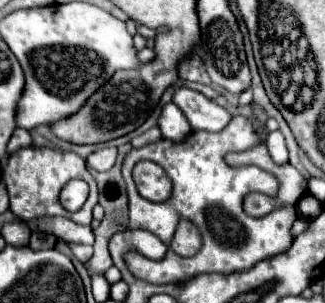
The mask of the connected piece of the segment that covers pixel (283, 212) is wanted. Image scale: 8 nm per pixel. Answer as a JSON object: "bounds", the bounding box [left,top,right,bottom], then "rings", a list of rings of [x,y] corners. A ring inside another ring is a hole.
{"bounds":[122,117,298,285],"rings":[[[232,117],[232,121],[218,133],[206,133],[206,131],[194,131],[184,141],[154,141],[150,145],[144,145],[140,149],[132,149],[122,163],[122,177],[128,187],[128,201],[130,201],[130,221],[128,229],[144,229],[160,237],[162,243],[170,245],[178,221],[188,219],[194,223],[202,235],[202,247],[192,257],[180,257],[174,251],[166,251],[166,255],[160,261],[148,259],[140,255],[138,251],[128,251],[124,255],[126,265],[130,267],[130,273],[136,279],[150,281],[154,285],[164,283],[184,283],[196,275],[202,273],[220,273],[230,275],[234,271],[246,271],[260,263],[262,259],[270,259],[274,255],[286,253],[290,249],[292,237],[292,223],[298,219],[296,207],[278,207],[272,213],[254,219],[248,217],[242,209],[242,199],[250,191],[258,191],[270,197],[278,195],[278,181],[272,173],[266,173],[254,165],[242,165],[242,167],[230,167],[224,161],[224,155],[228,151],[244,151],[254,145],[258,145],[260,139],[254,133],[252,125],[244,117]],[[142,161],[154,161],[158,163],[172,181],[172,195],[170,199],[162,203],[152,203],[144,199],[132,181],[132,167]],[[212,221],[214,221],[214,233],[212,233]]]}

